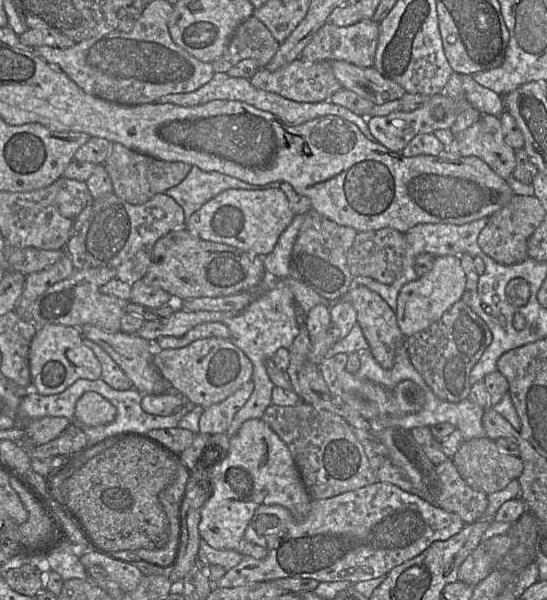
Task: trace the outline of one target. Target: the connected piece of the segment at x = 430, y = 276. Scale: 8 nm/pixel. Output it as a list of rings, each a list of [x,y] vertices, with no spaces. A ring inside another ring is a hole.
[[[435,256],[429,272],[406,283],[397,297],[396,318],[405,337],[412,336],[438,321],[454,303],[461,300],[466,275],[458,256]]]

